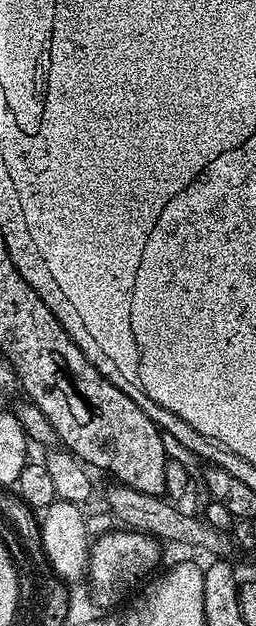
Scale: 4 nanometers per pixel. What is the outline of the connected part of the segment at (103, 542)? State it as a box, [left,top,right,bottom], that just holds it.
[85,531,160,610]

